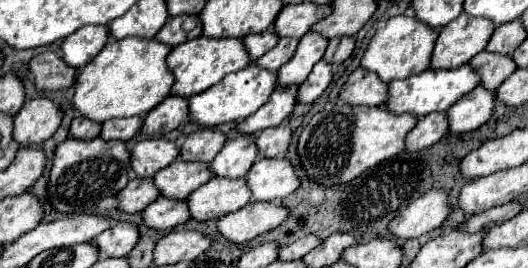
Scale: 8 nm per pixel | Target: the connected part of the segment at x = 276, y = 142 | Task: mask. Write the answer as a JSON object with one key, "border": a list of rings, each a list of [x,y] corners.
{"border":[[[287,125],[263,129],[255,137],[255,145],[259,155],[257,157],[283,157],[291,141],[291,129]]]}

